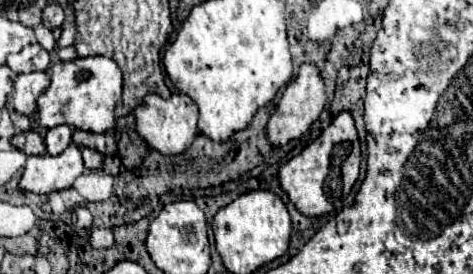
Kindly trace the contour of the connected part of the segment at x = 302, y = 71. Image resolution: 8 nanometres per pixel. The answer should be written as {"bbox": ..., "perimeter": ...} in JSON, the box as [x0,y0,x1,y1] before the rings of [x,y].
{"bbox":[267,63,325,145],"perimeter":[[[303,63],[299,67],[299,75],[287,85],[275,113],[271,115],[271,119],[267,123],[269,143],[271,145],[285,145],[291,139],[299,139],[311,127],[311,123],[315,123],[319,119],[323,107],[325,107],[325,83],[323,83],[321,71],[317,65]]]}

